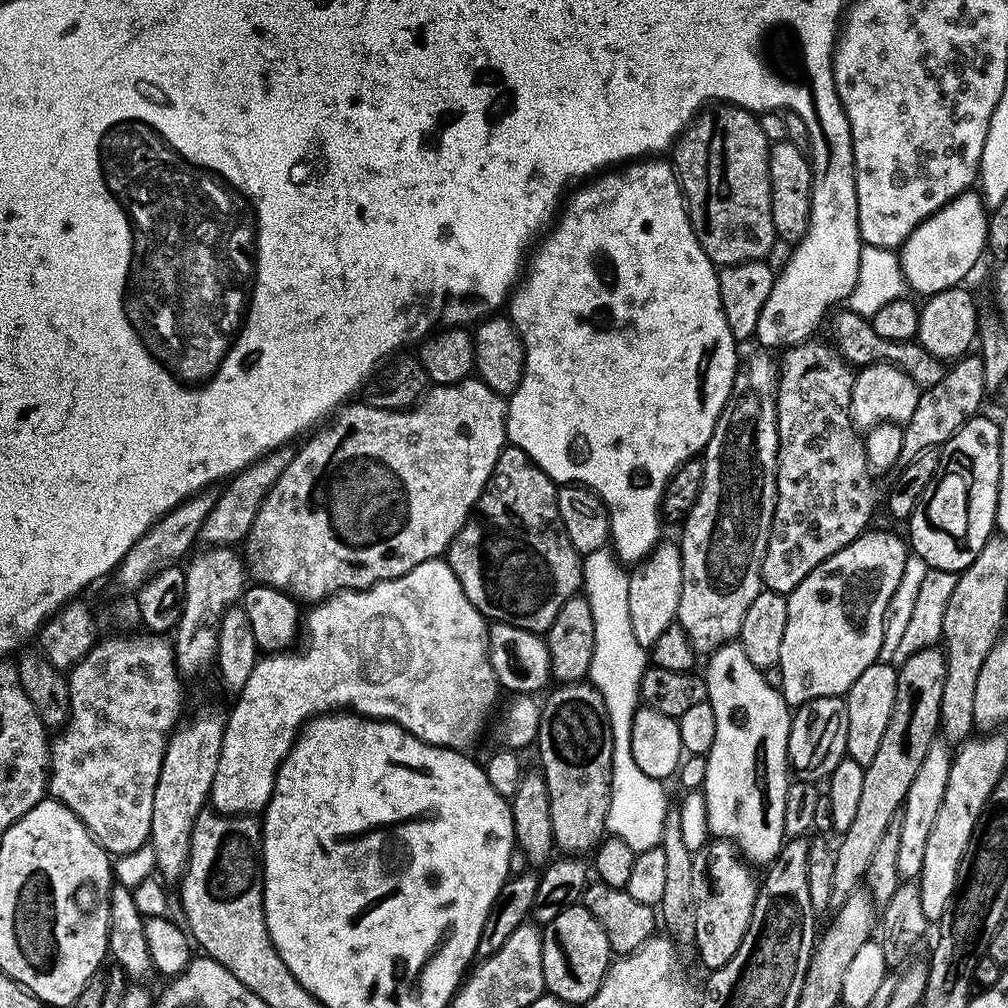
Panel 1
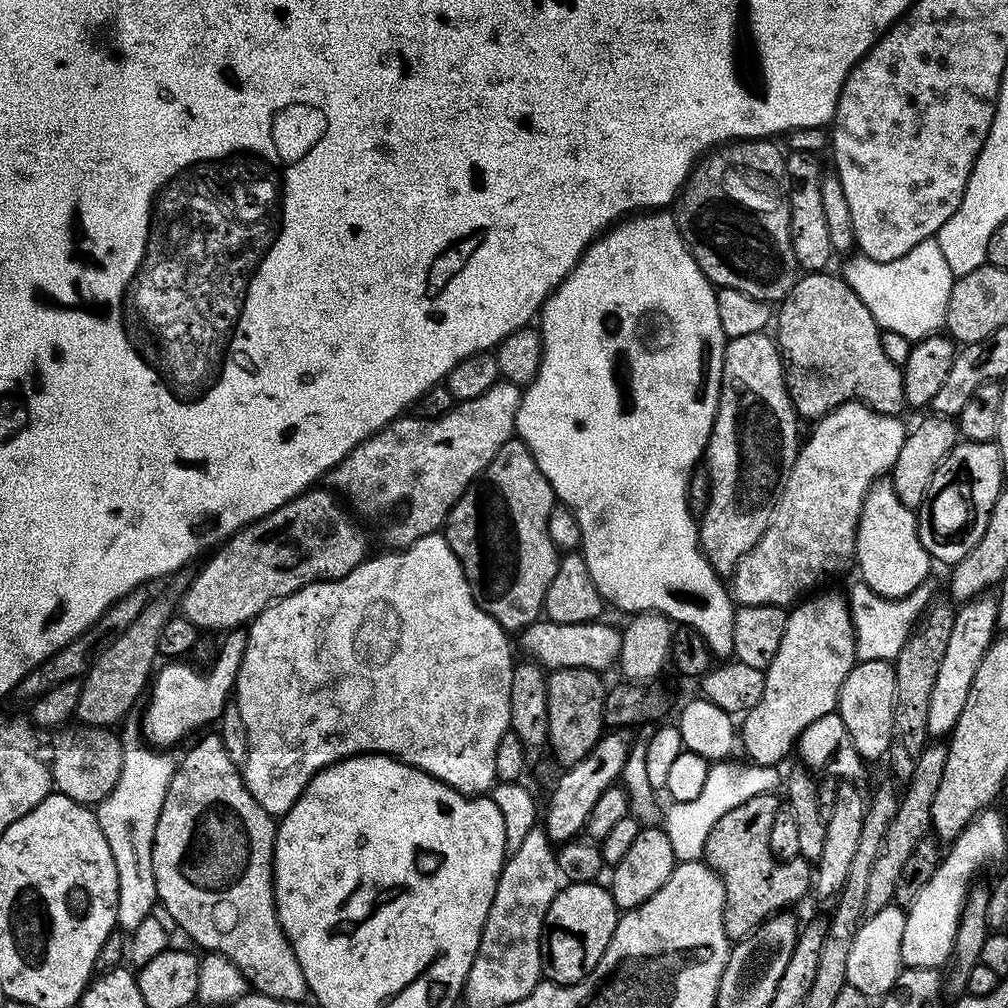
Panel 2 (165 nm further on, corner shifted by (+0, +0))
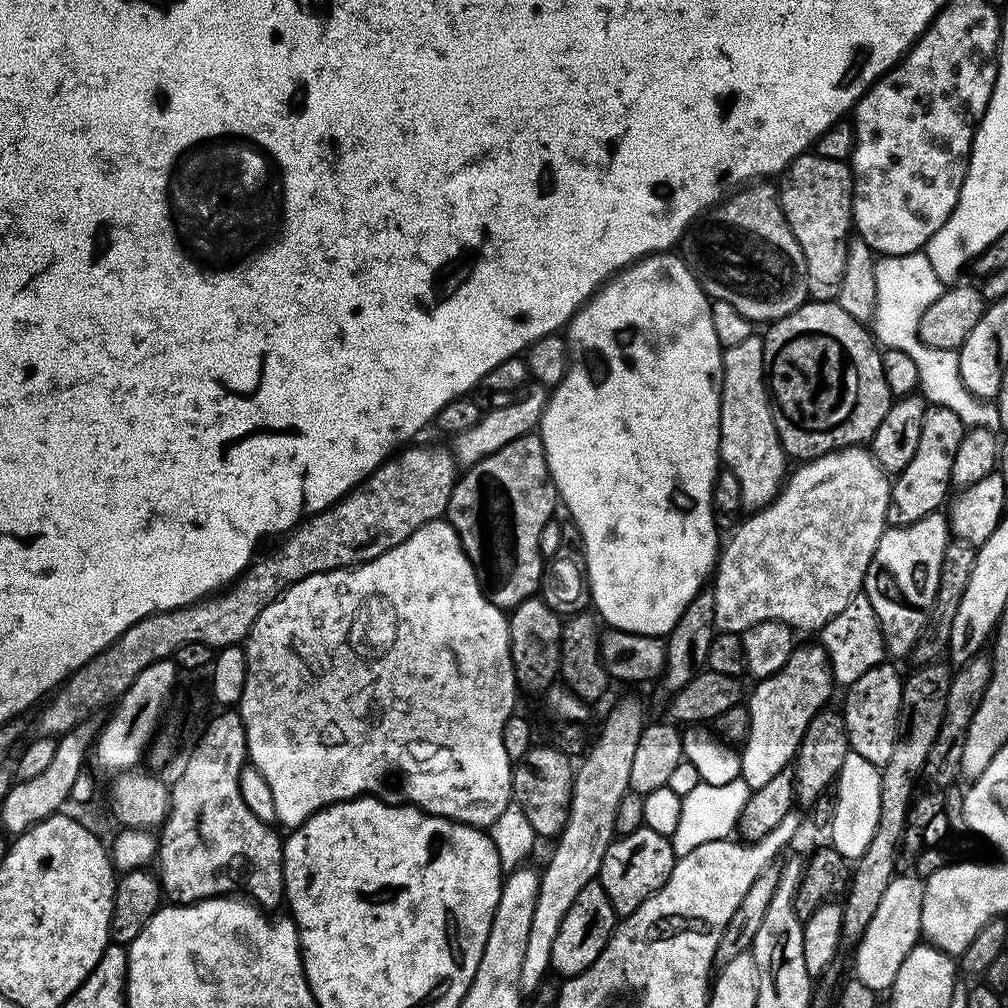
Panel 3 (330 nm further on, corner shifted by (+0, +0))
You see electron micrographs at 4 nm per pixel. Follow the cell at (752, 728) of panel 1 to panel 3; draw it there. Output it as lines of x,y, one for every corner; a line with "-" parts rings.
653,254
645,256
643,260
636,261
623,268
621,272
617,272
607,284
604,284
599,290
588,299
588,303
581,304
580,309
573,314
571,320
566,325
566,339
568,341
568,350
570,353
570,367
568,373
564,376
564,380
558,387
551,389
548,404
544,407
544,413
540,419
540,427
538,434
544,443
546,450
546,462
548,469
552,475
553,482
556,483
556,491
559,499
568,507
568,512
572,515
572,520
576,523
576,528
580,531
580,540
584,543
582,547
582,559
586,565
588,573
588,582
590,585
590,600
594,605
595,611
598,613
599,619
603,621
608,628
621,628
627,632
634,634
642,634
643,636
659,636
667,637
669,630
674,626
674,622
678,622
678,618
682,614
682,610
686,610
686,606
690,606
692,599
702,591
705,587
704,579
713,575
714,569
718,563
718,544
716,548
716,535
718,529
714,518
712,517
712,487
716,481
716,473
721,467
720,459
720,384
724,381
724,357
722,349
718,342
718,334
714,334
714,322
712,321
712,306
710,297
704,291
702,285
696,280
696,275
692,273
692,269
688,267
683,259
672,256
676,254

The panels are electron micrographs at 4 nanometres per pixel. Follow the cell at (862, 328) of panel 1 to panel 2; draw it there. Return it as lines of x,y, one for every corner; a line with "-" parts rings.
825,270
801,275
790,294
779,301
774,316
774,339
784,361
784,385
788,387
792,407
796,409
797,417
804,419
805,416
809,422
815,422
827,412
853,402
867,404
887,416
900,416
906,408
901,365
886,358
886,350
882,350
880,341
882,329
866,308
866,303
858,298
843,275
831,276
830,273

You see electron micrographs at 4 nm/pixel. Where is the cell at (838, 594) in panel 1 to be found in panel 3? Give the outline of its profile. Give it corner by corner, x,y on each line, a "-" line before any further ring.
816,642
806,645
805,648
793,647
788,665
782,671
775,672
773,676
768,676
755,685
752,697
748,696
746,700
750,714
750,734
740,752
740,779
747,782
749,789
755,790
766,786
766,782
770,782
770,778
774,778
778,770
793,763
796,749
806,734
807,724
829,703
827,700
832,686
834,687
834,679
829,668
828,656
824,648

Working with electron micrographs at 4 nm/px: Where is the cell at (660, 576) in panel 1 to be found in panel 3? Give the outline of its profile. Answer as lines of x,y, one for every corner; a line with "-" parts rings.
618,701
608,712
600,737
591,741
586,755
575,769
568,821
555,841
556,849
548,865
540,872
540,889
534,902
530,938
526,938
526,950
522,954
521,993
535,994
545,983
547,976
544,975
549,975
552,967
554,938
558,938
558,926
562,926
566,910
574,906
574,898
582,892
582,886
593,883
599,877
602,858
617,835
614,818
618,818
618,802
622,802
630,790
630,766
634,762
634,749
638,747
638,738
645,723
646,717
638,701

